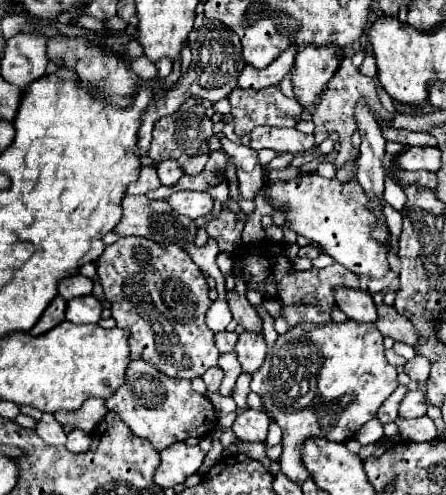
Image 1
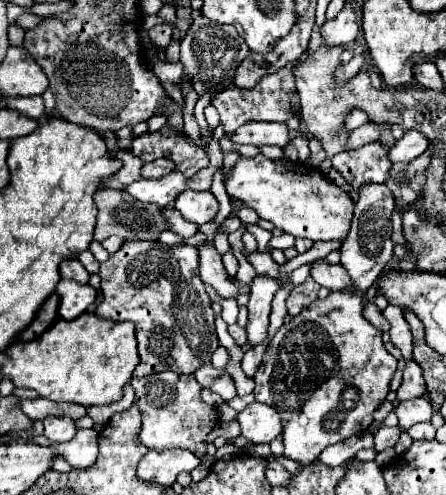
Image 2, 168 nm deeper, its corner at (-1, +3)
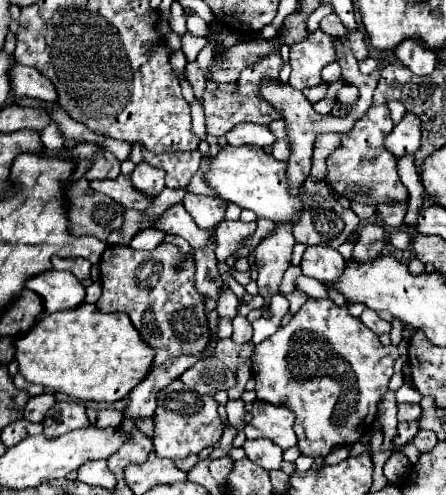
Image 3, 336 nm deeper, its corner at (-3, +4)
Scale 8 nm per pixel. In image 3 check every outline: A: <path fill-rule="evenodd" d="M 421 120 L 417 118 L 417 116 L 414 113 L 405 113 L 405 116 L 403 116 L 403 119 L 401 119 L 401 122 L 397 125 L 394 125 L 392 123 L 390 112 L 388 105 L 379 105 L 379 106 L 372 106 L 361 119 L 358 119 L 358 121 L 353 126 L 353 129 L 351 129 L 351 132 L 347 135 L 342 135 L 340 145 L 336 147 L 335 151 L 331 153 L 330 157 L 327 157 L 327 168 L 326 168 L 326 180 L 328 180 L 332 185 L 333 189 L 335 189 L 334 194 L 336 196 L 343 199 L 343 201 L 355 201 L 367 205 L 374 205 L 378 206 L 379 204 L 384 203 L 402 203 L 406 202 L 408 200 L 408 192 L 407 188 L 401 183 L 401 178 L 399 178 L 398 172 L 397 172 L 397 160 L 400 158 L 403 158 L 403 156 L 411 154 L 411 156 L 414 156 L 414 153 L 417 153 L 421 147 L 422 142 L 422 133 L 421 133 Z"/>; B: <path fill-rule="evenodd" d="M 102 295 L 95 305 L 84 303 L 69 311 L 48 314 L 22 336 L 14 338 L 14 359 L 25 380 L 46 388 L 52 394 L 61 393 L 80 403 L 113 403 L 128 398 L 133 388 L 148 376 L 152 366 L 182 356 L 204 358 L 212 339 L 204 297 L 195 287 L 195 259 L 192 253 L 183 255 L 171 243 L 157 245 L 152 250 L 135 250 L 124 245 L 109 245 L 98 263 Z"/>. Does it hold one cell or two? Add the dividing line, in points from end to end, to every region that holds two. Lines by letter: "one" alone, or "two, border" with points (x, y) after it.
A: two, border (394, 125), (384, 138), (383, 146), (397, 159)
B: two, border (95, 306), (103, 312), (121, 311), (128, 316), (141, 340), (153, 350), (152, 365)

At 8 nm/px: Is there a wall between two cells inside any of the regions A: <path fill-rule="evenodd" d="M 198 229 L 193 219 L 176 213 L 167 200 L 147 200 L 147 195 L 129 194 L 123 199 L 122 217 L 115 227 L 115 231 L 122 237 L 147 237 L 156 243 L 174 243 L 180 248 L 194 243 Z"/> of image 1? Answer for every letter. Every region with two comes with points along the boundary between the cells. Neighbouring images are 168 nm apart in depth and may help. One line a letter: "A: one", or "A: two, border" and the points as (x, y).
A: one

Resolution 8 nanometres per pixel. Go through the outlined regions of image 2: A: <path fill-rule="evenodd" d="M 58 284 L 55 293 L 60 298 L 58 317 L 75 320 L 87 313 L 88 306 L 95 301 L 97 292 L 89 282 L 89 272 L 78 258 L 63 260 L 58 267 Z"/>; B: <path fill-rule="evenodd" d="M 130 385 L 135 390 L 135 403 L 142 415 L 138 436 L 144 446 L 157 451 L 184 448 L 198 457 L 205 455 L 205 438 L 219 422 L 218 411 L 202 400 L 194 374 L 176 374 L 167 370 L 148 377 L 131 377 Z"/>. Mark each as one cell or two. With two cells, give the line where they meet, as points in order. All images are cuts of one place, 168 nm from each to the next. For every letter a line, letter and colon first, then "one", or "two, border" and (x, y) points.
A: two, border (59, 278), (72, 278), (80, 283), (87, 284)
B: one

